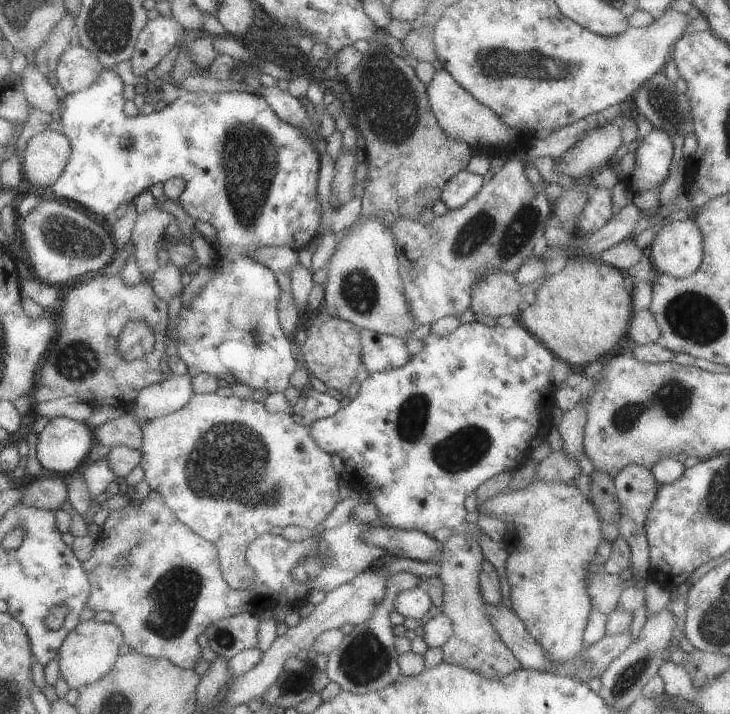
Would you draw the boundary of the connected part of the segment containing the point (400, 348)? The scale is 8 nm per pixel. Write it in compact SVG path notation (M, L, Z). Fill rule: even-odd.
M361 330L361 364L370 373L393 370L405 366L412 358L402 337L380 335Z

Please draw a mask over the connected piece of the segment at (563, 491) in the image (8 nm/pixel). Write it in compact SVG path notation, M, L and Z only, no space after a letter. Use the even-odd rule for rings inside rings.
M536 479L532 484L528 484L526 488L520 488L520 490L512 489L510 486L504 488L501 492L490 496L487 500L480 501L476 506L476 513L485 516L492 516L502 520L505 525L506 534L502 538L502 544L504 544L504 550L508 553L506 558L506 566L504 566L504 572L508 575L508 584L510 585L510 599L512 601L512 608L514 613L518 616L518 619L524 624L527 632L534 638L544 651L551 657L553 661L568 661L572 659L576 654L579 654L583 650L583 635L588 625L589 617L593 614L594 608L591 604L588 595L588 582L591 570L588 566L595 563L594 558L596 552L600 547L600 544L604 541L602 535L602 524L598 510L595 508L593 501L587 496L584 496L584 492L576 486L575 483L561 482L556 480L543 480Z

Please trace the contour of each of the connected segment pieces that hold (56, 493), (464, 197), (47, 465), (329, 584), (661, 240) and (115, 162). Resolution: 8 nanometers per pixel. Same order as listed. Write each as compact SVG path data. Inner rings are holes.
M62 476L54 478L29 479L22 502L30 507L58 511L68 506L68 490Z
M461 171L444 186L440 199L448 209L461 208L480 192L485 182L482 175Z
M51 418L40 434L36 454L46 470L68 474L78 471L98 442L87 423L70 418Z
M151 490L144 500L130 501L125 508L112 511L104 522L100 537L94 544L92 556L83 562L91 587L85 609L91 609L95 613L98 611L111 613L111 622L120 628L123 642L129 644L132 651L148 657L167 659L184 669L194 669L202 655L198 636L214 622L242 612L259 615L264 608L268 608L269 598L280 596L283 598L286 595L291 605L296 602L302 604L301 596L308 597L313 589L328 594L352 581L367 569L381 564L381 558L386 555L386 552L379 547L365 544L360 539L362 531L365 531L363 523L350 517L342 526L324 530L319 535L306 538L302 542L289 542L282 535L262 534L248 546L245 553L245 564L253 571L254 580L250 588L232 589L224 581L220 571L216 546L212 542L203 540L179 522L165 506L161 495ZM309 557L319 557L325 561L325 565L319 569L318 578L296 581L291 576L292 570Z
M691 216L684 222L672 222L672 224L661 227L653 238L654 240L646 253L653 268L659 274L675 278L688 277L700 267L704 257L703 237Z
M104 68L100 75L88 86L78 91L68 93L63 100L60 100L58 107L58 122L62 125L62 133L68 138L71 143L71 156L69 162L64 168L62 175L56 180L56 183L48 188L45 192L53 192L56 198L67 202L74 201L82 204L95 215L107 218L114 214L121 204L128 204L133 199L153 185L164 182L164 179L170 179L172 176L181 177L185 182L185 188L182 195L177 199L178 204L184 207L184 212L193 217L196 221L209 222L216 230L215 250L213 254L213 267L216 272L214 276L200 288L200 292L196 296L192 296L192 300L180 308L178 316L174 318L174 326L170 330L170 336L176 342L178 349L177 356L186 364L188 375L191 378L198 374L208 374L219 378L222 374L232 374L236 381L240 384L246 384L254 390L265 390L270 393L283 392L288 389L292 374L300 368L301 361L299 360L297 348L292 342L292 339L286 337L279 326L279 317L277 314L277 305L281 296L281 288L275 273L268 269L264 264L256 261L251 257L253 251L259 247L287 247L296 251L304 250L312 241L314 236L318 234L320 221L322 220L322 204L318 198L318 180L319 171L321 170L321 156L313 145L313 140L309 134L297 125L289 124L276 115L271 107L256 94L247 94L246 92L226 92L226 93L190 93L180 92L180 96L170 102L168 105L160 105L158 110L148 114L148 116L127 116L123 112L124 83L120 76L113 72L112 69ZM122 136L128 136L133 142L133 146L127 150L120 148L120 140Z

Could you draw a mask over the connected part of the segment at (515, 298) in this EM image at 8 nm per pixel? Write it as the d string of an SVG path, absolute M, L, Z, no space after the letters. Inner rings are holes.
M491 271L473 287L469 308L476 317L496 320L501 316L518 317L524 298L524 288L516 283L512 275Z

